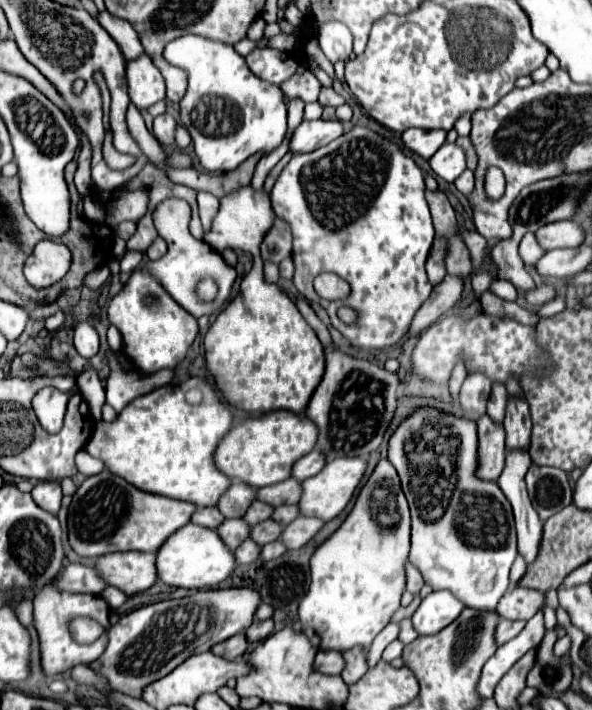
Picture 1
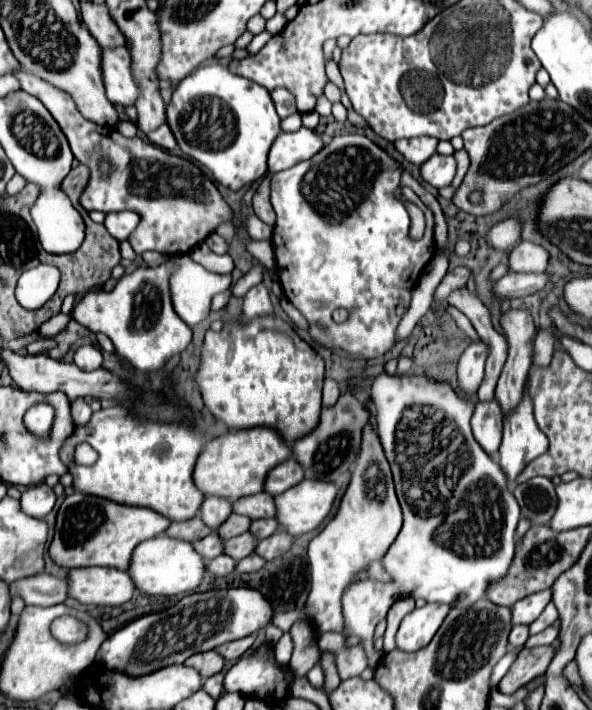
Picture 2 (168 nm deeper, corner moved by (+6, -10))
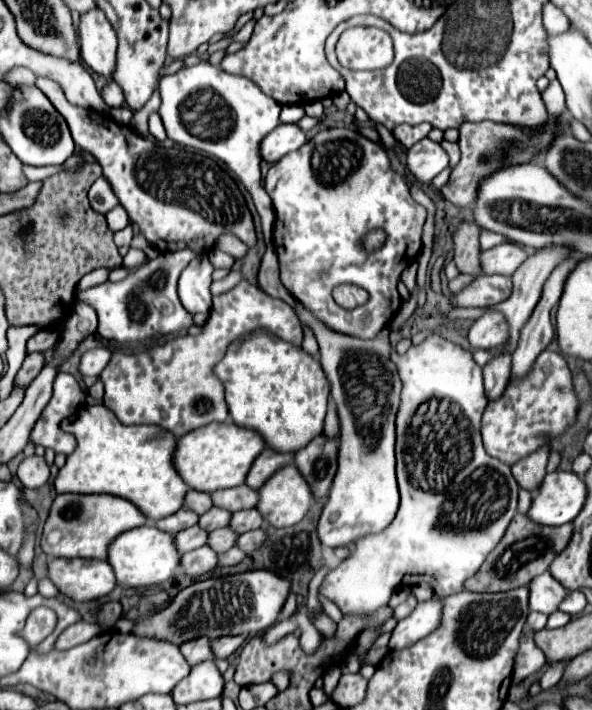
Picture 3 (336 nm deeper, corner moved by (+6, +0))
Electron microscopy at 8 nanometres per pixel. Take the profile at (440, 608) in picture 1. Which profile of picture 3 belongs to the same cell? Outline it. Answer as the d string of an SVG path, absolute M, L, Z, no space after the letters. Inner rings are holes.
M438 597L418 603L408 617L398 621L398 625L392 631L388 647L406 649L414 645L416 641L424 639L428 633L436 629L436 625L440 623L440 617L442 617L442 601Z

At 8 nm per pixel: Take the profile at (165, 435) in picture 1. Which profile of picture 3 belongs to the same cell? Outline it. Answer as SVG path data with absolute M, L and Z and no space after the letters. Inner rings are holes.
M84 405L78 413L62 421L62 429L76 435L78 447L66 459L66 465L60 469L54 485L58 493L112 493L120 495L134 505L140 507L142 513L148 515L150 521L158 521L160 517L168 517L184 507L184 497L190 487L184 483L180 473L174 467L174 451L178 445L178 437L160 425L122 425L118 417L104 405Z

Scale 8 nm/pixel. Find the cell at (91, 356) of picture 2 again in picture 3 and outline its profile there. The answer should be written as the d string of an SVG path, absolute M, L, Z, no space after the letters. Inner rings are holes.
M96 347L96 349L86 351L82 355L82 359L80 359L80 365L78 365L80 375L82 377L98 377L100 371L108 365L110 355L112 353L108 349L104 349L104 347Z

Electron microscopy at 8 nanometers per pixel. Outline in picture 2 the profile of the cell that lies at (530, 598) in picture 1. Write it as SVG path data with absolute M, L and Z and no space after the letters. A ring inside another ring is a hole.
M550 589L538 591L534 595L528 595L524 599L520 599L514 607L512 607L512 623L514 625L530 625L532 621L536 621L540 617L540 613L544 611L544 607L550 603L552 595Z

